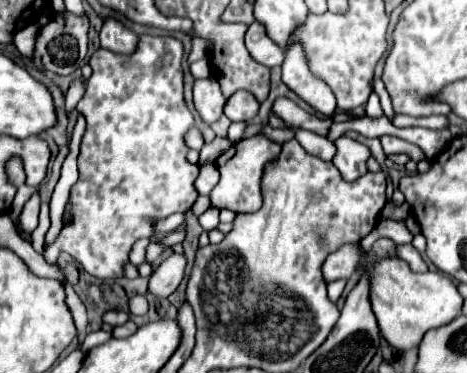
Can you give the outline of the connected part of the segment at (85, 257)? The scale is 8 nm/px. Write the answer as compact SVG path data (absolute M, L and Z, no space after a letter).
M139 36L139 40L141 48L129 60L121 60L121 56L99 48L89 62L93 74L87 82L85 96L77 104L77 110L87 120L87 130L79 154L79 180L69 196L73 222L61 230L43 254L47 262L57 262L59 254L67 252L97 278L123 276L123 264L129 260L133 242L153 236L151 220L187 212L197 198L193 182L199 166L185 160L187 146L183 142L185 132L193 126L193 116L183 100L183 46L171 36Z

